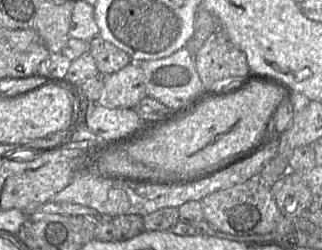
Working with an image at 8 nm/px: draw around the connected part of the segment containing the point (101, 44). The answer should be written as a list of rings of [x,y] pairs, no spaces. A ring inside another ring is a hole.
[[[100,35],[89,41],[88,52],[95,60],[100,73],[111,75],[132,62],[130,56]]]

